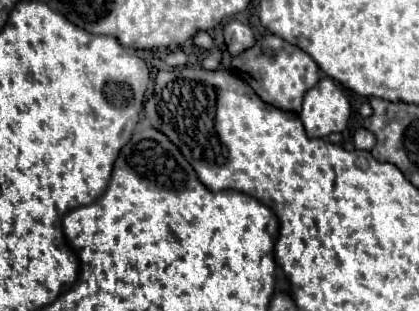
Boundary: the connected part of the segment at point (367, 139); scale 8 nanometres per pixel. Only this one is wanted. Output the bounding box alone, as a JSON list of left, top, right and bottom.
[353,129,375,151]

